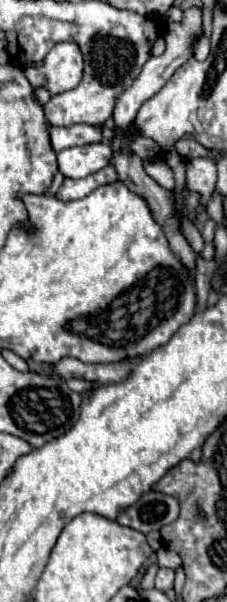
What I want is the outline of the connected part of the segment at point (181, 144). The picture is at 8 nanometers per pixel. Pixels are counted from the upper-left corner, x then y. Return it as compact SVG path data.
M182 138L176 144L177 152L186 159L197 158L200 156L207 156L208 150L199 144L194 138Z

